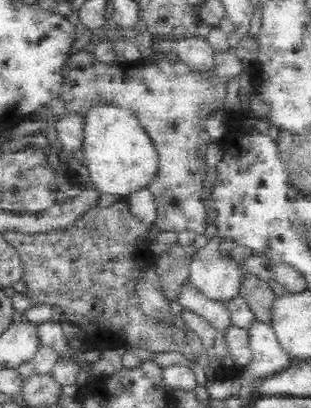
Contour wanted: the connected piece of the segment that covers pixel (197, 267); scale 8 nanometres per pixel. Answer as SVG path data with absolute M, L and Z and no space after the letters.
M218 238L196 248L188 260L188 281L212 300L226 300L238 292L243 269L218 250Z

